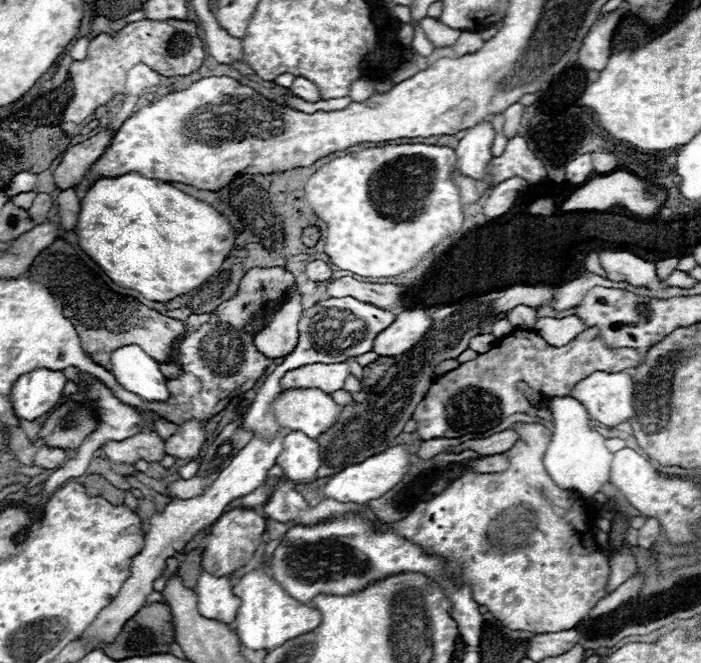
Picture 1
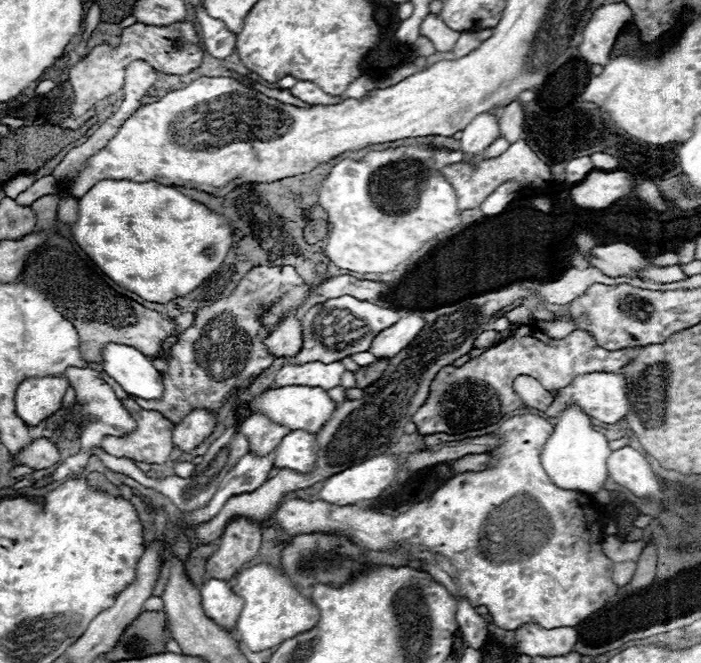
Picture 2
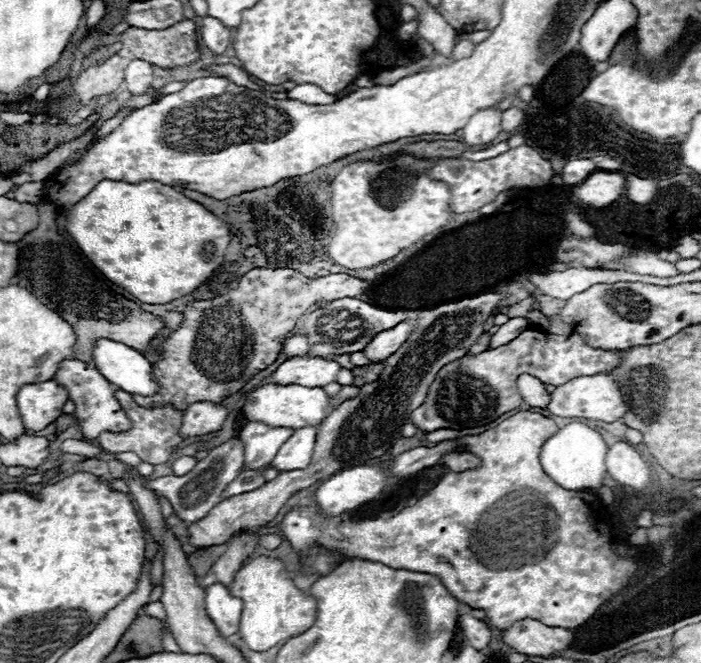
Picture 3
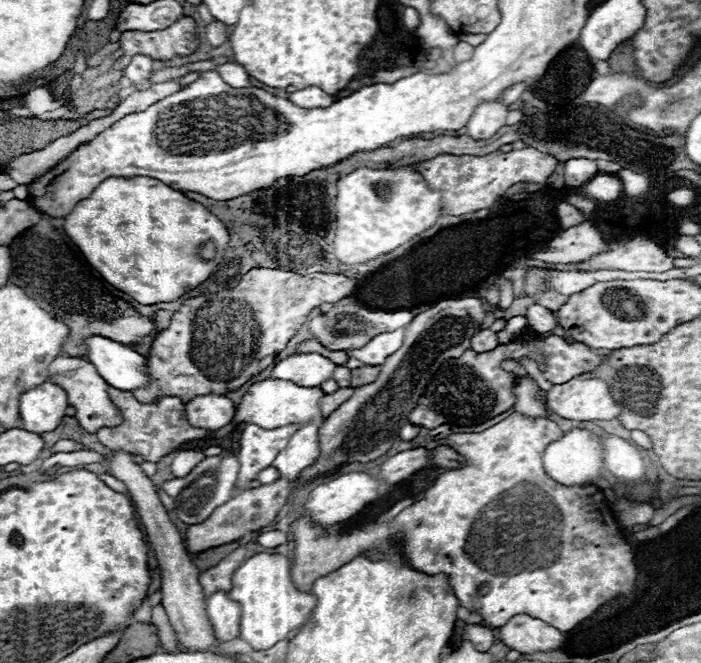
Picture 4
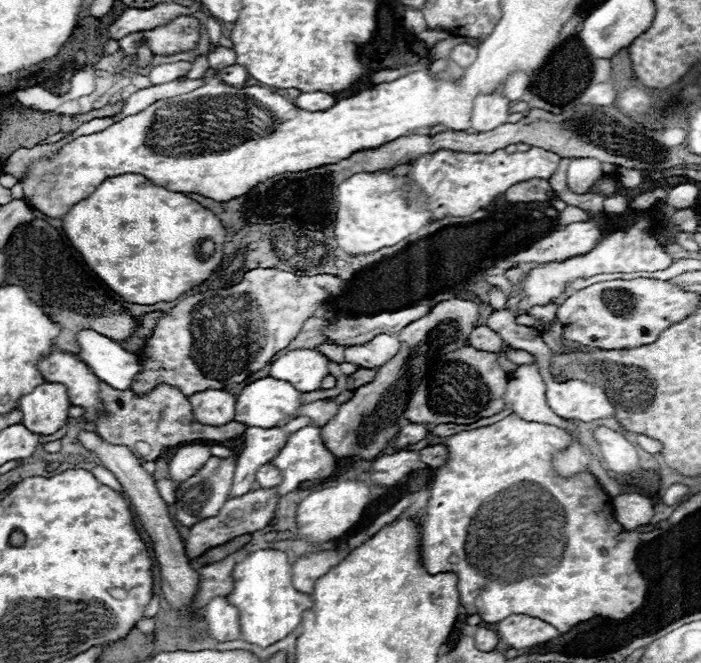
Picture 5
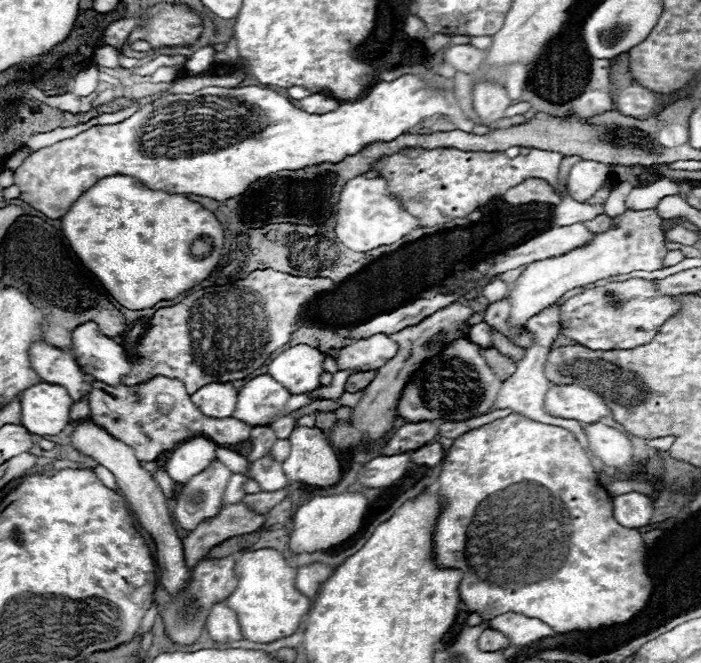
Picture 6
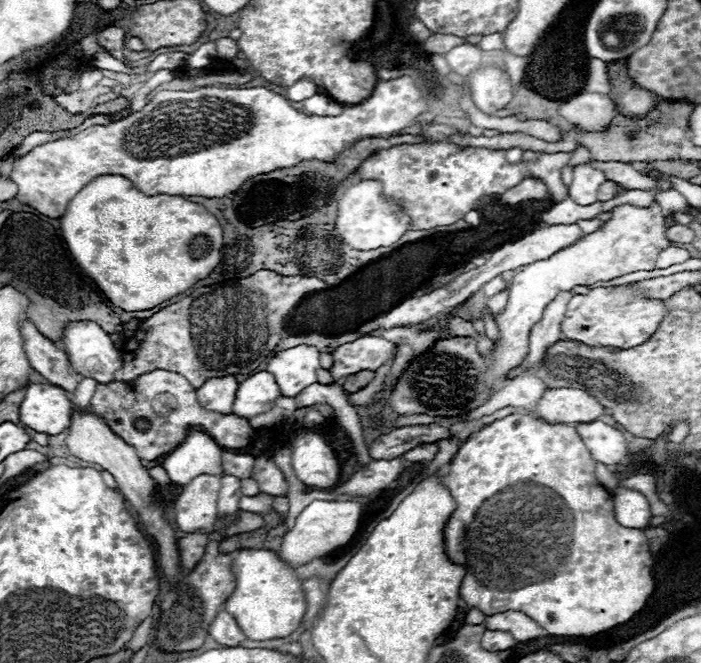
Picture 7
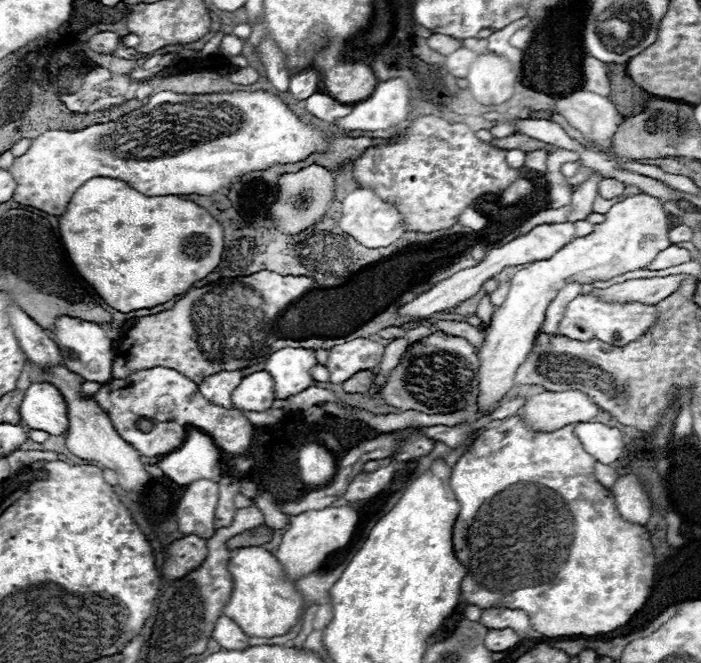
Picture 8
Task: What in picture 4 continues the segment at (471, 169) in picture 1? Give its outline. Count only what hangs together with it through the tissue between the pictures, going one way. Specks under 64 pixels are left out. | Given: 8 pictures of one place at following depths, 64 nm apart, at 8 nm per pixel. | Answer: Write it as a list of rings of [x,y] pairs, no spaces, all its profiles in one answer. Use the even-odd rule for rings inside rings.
[[[500,100],[478,104],[466,126],[468,136],[472,136],[476,140],[492,136],[498,128],[502,128],[506,124],[506,114],[508,114],[508,106],[502,104]]]

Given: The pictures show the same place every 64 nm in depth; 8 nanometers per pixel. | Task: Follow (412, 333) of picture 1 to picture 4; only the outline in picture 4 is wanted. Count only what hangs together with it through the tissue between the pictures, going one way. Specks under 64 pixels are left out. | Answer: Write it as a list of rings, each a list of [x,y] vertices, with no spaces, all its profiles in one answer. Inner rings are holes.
[[[398,328],[394,332],[382,332],[378,336],[374,336],[366,346],[356,348],[356,350],[348,350],[346,354],[350,358],[358,358],[364,364],[384,364],[384,360],[396,352],[396,348],[400,348],[402,344],[402,336],[404,336],[404,328]]]

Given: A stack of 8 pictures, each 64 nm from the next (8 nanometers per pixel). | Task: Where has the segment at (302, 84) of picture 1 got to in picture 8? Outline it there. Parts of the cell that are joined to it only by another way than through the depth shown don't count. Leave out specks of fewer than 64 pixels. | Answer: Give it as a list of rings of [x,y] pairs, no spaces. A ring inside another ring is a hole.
[[[312,94],[308,100],[306,100],[306,110],[308,114],[316,116],[318,120],[324,120],[324,122],[336,122],[338,118],[344,118],[348,116],[352,110],[354,110],[354,104],[342,104],[338,100],[334,100],[332,96],[328,94]]]

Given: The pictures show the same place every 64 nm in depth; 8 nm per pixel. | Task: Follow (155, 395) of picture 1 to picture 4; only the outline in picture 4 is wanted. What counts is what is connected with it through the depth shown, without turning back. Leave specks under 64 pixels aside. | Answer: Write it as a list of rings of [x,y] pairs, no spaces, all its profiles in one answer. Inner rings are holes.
[[[90,336],[86,338],[86,346],[88,354],[84,358],[94,364],[96,372],[110,386],[118,390],[132,390],[148,382],[148,376],[144,376],[144,356],[130,350],[126,344],[114,342],[104,336]]]

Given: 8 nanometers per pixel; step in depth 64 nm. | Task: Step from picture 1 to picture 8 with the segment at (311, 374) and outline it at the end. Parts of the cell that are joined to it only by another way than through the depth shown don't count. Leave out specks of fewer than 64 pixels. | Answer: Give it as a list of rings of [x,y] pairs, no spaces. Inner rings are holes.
[[[282,348],[266,358],[264,370],[274,380],[274,396],[286,400],[312,384],[310,370],[316,366],[314,350],[310,348]]]

